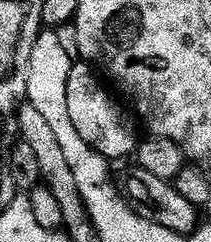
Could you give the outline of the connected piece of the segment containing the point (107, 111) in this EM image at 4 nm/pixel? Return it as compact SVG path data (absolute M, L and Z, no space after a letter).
M83 61L73 62L66 77L66 109L70 113L74 129L78 129L78 137L82 137L86 145L90 145L105 159L115 161L123 155L131 156L135 152L138 135L128 128L119 105L112 100L113 92L107 86L104 88L99 78L101 76L89 64Z

